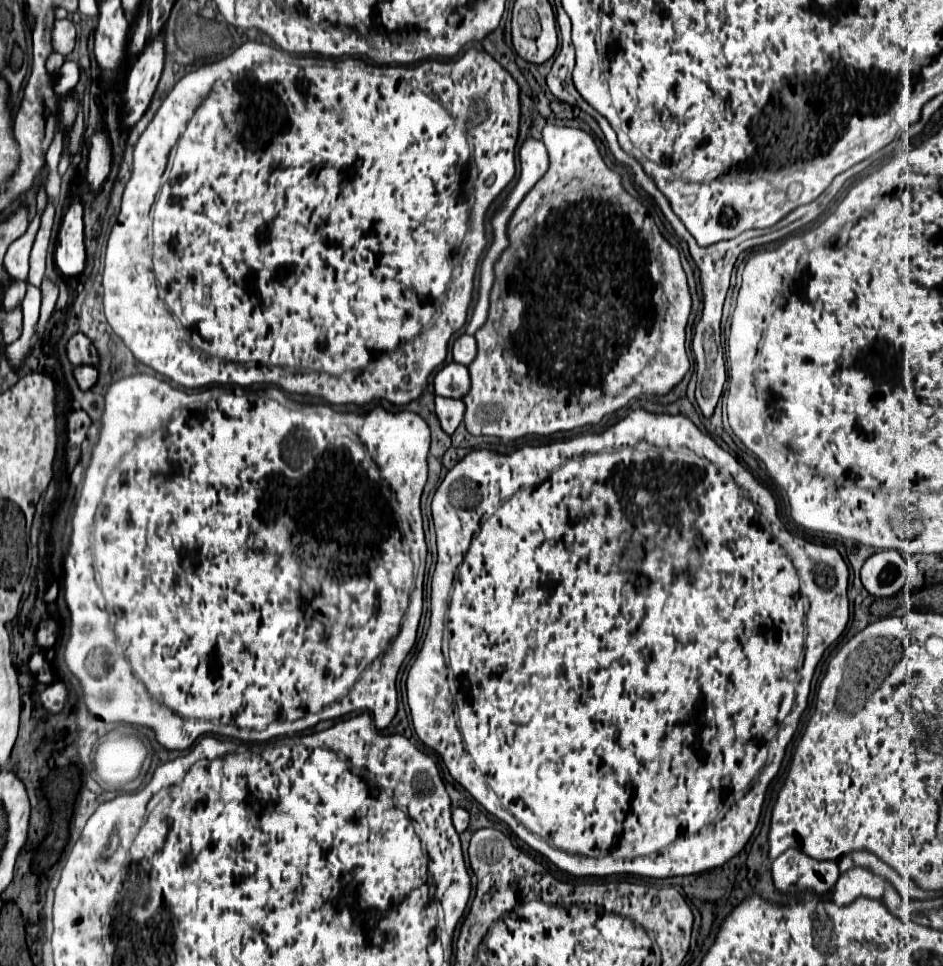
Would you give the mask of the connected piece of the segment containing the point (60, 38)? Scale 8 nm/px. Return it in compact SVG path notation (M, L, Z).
M57 19L51 29L51 47L57 53L71 53L75 47L75 25L69 19Z

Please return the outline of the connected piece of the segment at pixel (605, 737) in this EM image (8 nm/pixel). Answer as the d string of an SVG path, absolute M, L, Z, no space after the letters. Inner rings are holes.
M645 409L631 411L623 421L615 423L601 435L579 435L535 446L526 444L520 447L519 451L513 451L509 455L499 455L489 449L471 451L465 459L461 459L445 475L445 479L437 487L431 501L431 515L435 521L437 544L437 561L435 573L433 573L433 583L431 583L433 585L433 589L431 589L431 625L429 625L425 643L419 651L419 657L407 675L407 703L413 713L413 727L419 735L419 739L427 747L431 747L433 751L437 751L441 755L449 775L463 789L467 789L471 793L471 797L475 801L479 801L491 815L499 817L521 841L525 841L529 847L533 847L535 851L545 855L553 865L557 865L559 869L563 869L565 873L575 875L575 877L607 877L607 875L617 875L617 873L631 873L631 875L641 875L641 877L663 879L675 877L675 875L701 873L701 871L719 867L719 865L727 863L731 857L735 857L745 847L745 843L749 841L751 833L757 827L767 785L777 775L783 755L785 755L785 747L791 741L791 737L797 729L797 721L807 707L809 683L813 679L815 667L817 667L823 651L847 627L847 621L849 621L849 599L847 599L849 569L847 569L843 557L839 555L839 551L832 546L815 544L795 537L794 534L787 531L777 517L777 507L775 507L775 499L773 499L771 491L761 482L759 483L737 459L733 459L727 451L723 451L709 435L701 433L685 415L653 415L653 413L647 413ZM448 656L451 671L457 673L457 681L461 683L457 689L457 695L455 695L455 703L453 703L453 695L449 691L449 681L447 681Z

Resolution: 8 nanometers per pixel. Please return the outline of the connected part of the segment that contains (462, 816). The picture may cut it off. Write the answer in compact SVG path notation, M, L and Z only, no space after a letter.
M459 807L453 809L451 819L453 819L453 827L455 827L457 833L463 833L467 829L467 825L469 825L469 813L465 809L459 809Z

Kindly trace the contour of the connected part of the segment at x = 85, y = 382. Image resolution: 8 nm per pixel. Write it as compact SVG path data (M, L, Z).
M79 365L73 369L73 375L81 389L91 389L93 381L97 381L97 369L93 369L93 365Z

